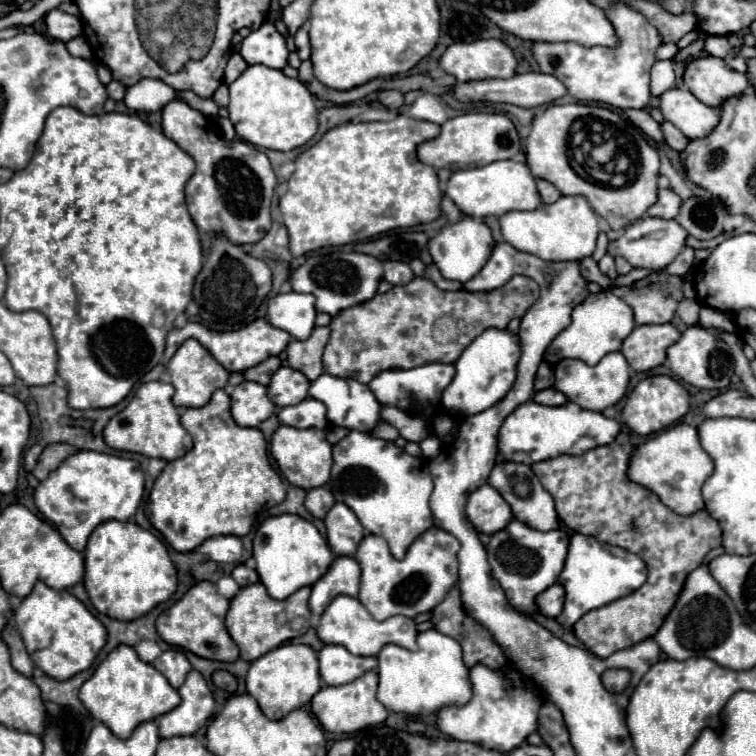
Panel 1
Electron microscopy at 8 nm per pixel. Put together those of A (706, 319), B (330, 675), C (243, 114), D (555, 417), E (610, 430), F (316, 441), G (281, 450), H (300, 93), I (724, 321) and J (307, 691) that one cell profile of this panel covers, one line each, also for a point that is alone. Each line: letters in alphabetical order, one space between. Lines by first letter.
A I
B
C H
D E
F G
J

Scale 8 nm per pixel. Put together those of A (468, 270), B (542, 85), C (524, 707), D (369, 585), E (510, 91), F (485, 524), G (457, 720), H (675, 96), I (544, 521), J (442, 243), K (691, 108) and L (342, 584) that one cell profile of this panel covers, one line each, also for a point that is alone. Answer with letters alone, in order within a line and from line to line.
A J
B E
C G
D
F
H K
I
L

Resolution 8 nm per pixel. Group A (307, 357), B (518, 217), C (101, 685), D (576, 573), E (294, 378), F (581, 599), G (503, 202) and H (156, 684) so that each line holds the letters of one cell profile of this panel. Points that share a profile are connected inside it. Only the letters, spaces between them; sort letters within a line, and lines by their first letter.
A
B
C H
D F
E
G

